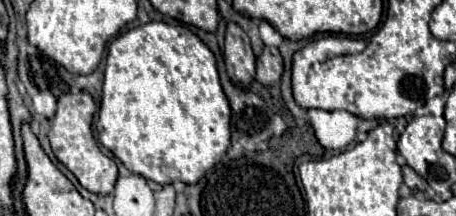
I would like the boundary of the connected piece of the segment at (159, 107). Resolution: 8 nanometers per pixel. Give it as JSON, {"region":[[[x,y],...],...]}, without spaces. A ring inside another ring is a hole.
{"region":[[[151,21],[147,25],[139,25],[135,29],[129,29],[121,35],[117,35],[111,45],[108,46],[106,55],[106,67],[103,79],[103,99],[99,104],[99,119],[97,119],[97,131],[99,131],[99,141],[103,143],[103,147],[107,147],[117,159],[121,159],[121,163],[137,175],[143,175],[145,179],[151,179],[155,183],[173,183],[177,179],[181,179],[183,183],[197,183],[203,173],[207,169],[211,169],[229,149],[229,119],[231,119],[231,109],[229,109],[229,101],[221,89],[219,83],[219,75],[217,75],[217,65],[215,65],[215,55],[211,53],[211,49],[185,25],[169,25],[163,21]]]}

